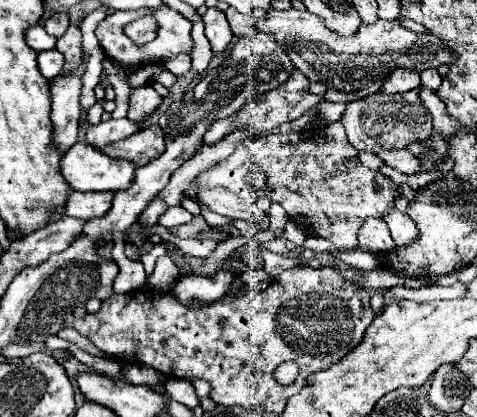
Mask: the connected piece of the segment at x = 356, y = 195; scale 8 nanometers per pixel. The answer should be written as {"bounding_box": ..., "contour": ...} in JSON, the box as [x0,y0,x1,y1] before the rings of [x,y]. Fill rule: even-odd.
{"bounding_box":[236,123,398,249],"contour":[[[334,123],[326,129],[300,131],[300,133],[270,133],[244,141],[236,147],[236,153],[248,153],[252,169],[260,169],[266,175],[266,187],[262,193],[272,201],[278,201],[288,217],[300,225],[308,235],[324,237],[332,241],[338,249],[358,247],[358,229],[368,217],[382,217],[382,213],[394,209],[398,197],[398,187],[388,177],[380,177],[378,171],[372,171],[358,163],[358,151],[346,139],[344,127]]]}

